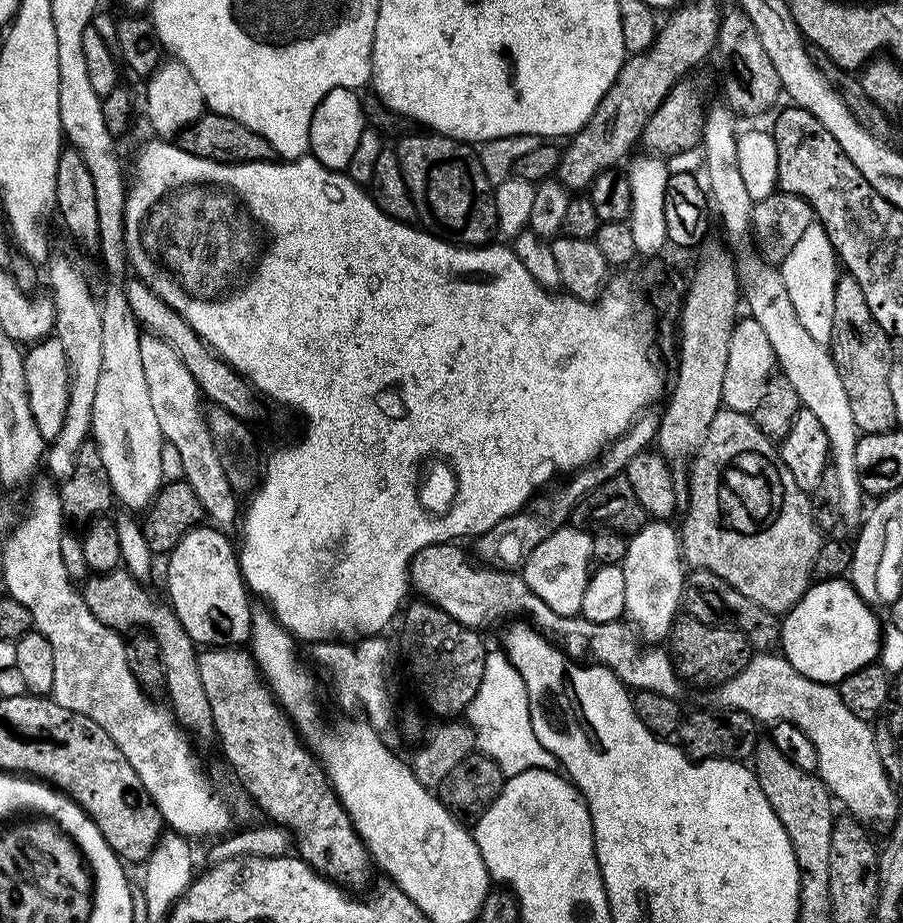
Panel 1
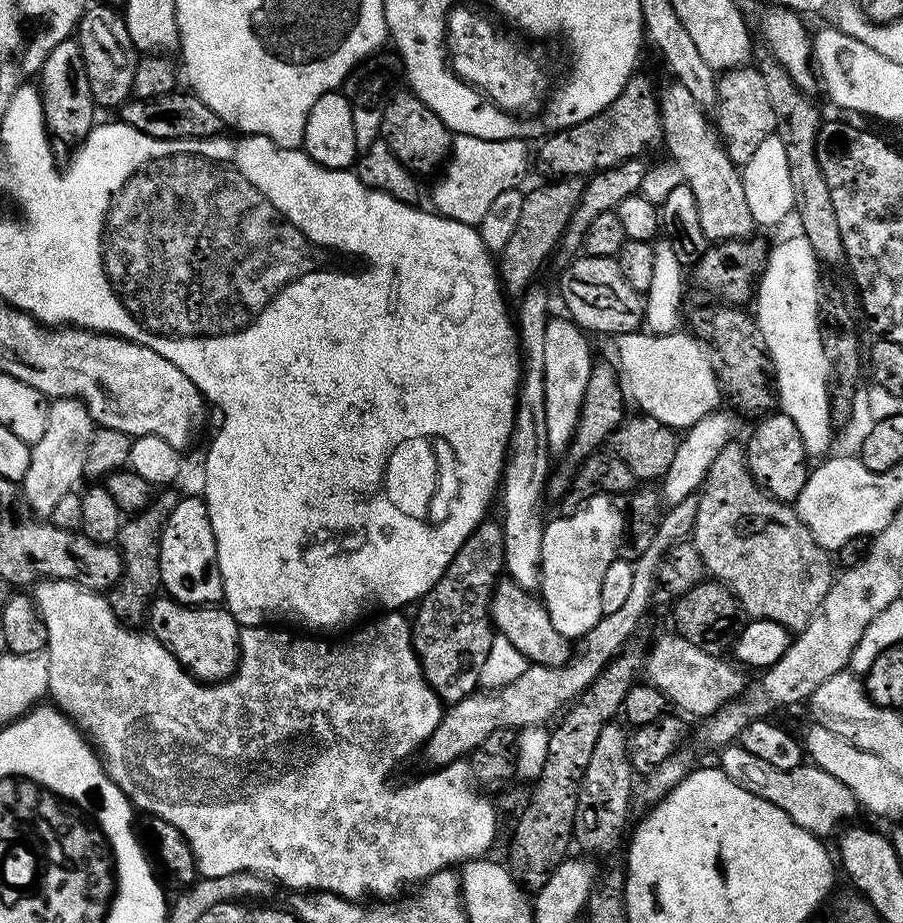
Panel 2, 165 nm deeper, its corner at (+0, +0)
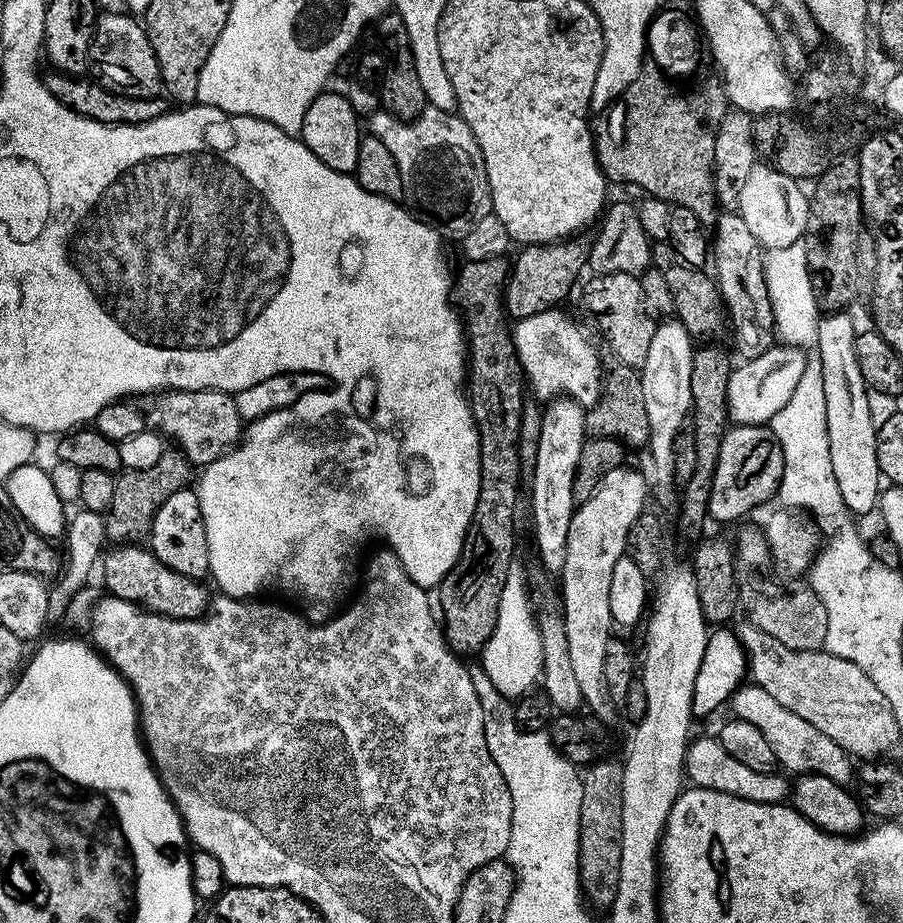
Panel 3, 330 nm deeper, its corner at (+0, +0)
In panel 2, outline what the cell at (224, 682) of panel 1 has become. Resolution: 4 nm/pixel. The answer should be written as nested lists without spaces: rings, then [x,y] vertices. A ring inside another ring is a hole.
[[[160,594],[148,606],[147,631],[196,680],[215,684],[236,673],[240,661],[241,624],[228,613],[227,607],[215,604],[179,604],[167,594]]]

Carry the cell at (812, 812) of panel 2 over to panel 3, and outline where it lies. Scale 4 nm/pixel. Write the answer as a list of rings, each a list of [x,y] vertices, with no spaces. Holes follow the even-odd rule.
[[[715,735],[702,736],[689,743],[684,751],[684,775],[689,785],[759,804],[783,804],[790,796],[790,780],[787,775],[776,770],[770,773],[750,770],[745,763],[738,762]]]

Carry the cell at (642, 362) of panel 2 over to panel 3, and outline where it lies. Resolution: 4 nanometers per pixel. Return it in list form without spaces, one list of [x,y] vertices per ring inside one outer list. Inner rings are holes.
[[[551,308],[542,314],[530,314],[530,318],[515,321],[512,328],[512,341],[516,347],[516,357],[520,359],[520,369],[524,372],[530,392],[547,402],[553,398],[568,397],[577,400],[585,409],[593,408],[602,391],[602,371],[600,356],[588,336],[567,316],[566,313]]]

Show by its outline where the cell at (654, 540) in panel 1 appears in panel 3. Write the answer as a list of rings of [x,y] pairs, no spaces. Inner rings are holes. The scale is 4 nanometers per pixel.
[[[774,344],[758,358],[743,361],[732,371],[727,380],[728,417],[731,423],[744,425],[767,425],[774,414],[782,410],[798,381],[805,373],[809,357],[807,351],[792,345]]]

